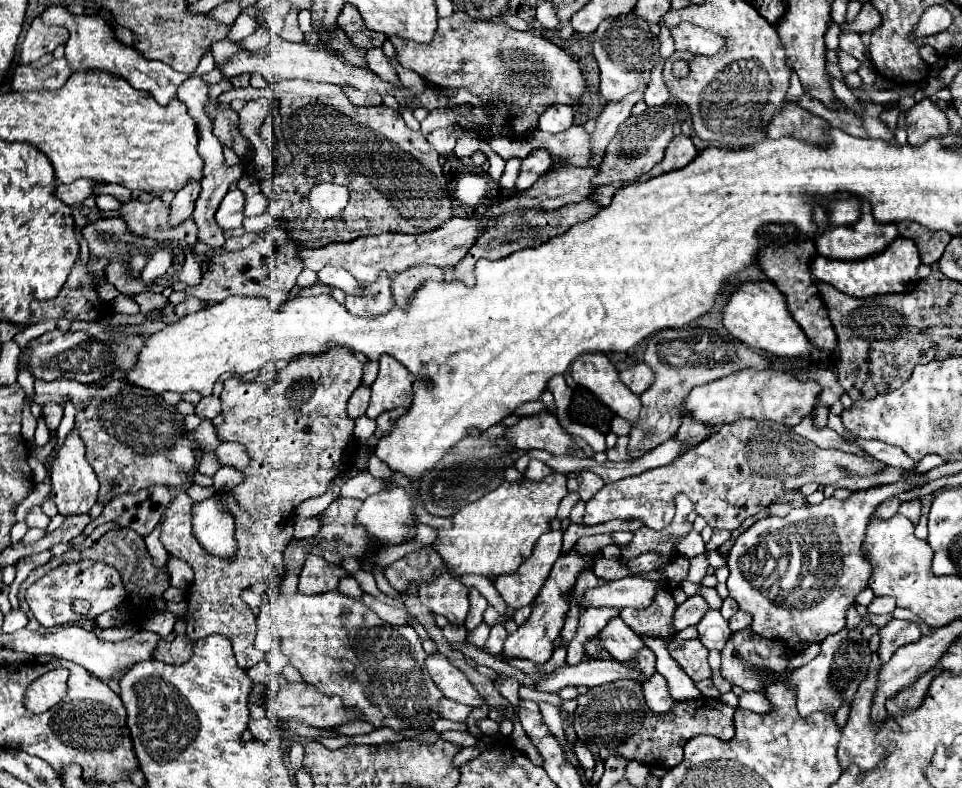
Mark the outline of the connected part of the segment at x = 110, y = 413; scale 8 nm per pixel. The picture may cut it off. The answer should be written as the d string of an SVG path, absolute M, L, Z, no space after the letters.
M35 380L35 402L37 404L47 404L47 402L57 402L65 404L71 400L77 408L77 418L75 418L75 428L79 430L85 446L87 446L87 462L93 466L97 478L101 480L101 492L99 492L99 504L111 502L119 494L127 492L139 492L143 488L149 488L153 484L163 484L163 486L181 486L187 482L193 464L195 464L195 448L193 448L193 436L191 432L183 430L183 416L169 404L163 402L161 396L155 398L153 392L143 390L143 388L133 388L131 384L125 384L123 380L111 380L103 388L95 386L85 386L77 384L75 380L55 380L55 382L41 382Z

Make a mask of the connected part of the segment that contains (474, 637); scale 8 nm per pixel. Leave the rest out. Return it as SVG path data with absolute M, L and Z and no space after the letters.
M479 624L473 632L467 634L467 642L469 642L469 644L477 644L477 646L481 648L481 646L485 644L487 636L489 636L489 630L491 630L491 628L489 628L487 624Z

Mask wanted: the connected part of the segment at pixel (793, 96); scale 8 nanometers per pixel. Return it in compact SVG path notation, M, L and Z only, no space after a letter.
M791 72L791 86L789 86L789 92L787 92L787 102L789 104L797 104L803 94L805 94L805 90L803 90L801 82L797 80L797 74Z

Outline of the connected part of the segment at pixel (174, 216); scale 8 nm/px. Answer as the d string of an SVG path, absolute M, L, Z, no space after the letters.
M193 182L193 184L187 184L181 192L175 194L173 202L171 202L171 212L169 212L169 228L175 228L179 226L181 222L185 222L191 212L193 212L193 206L195 206L195 200L199 196L199 184Z

